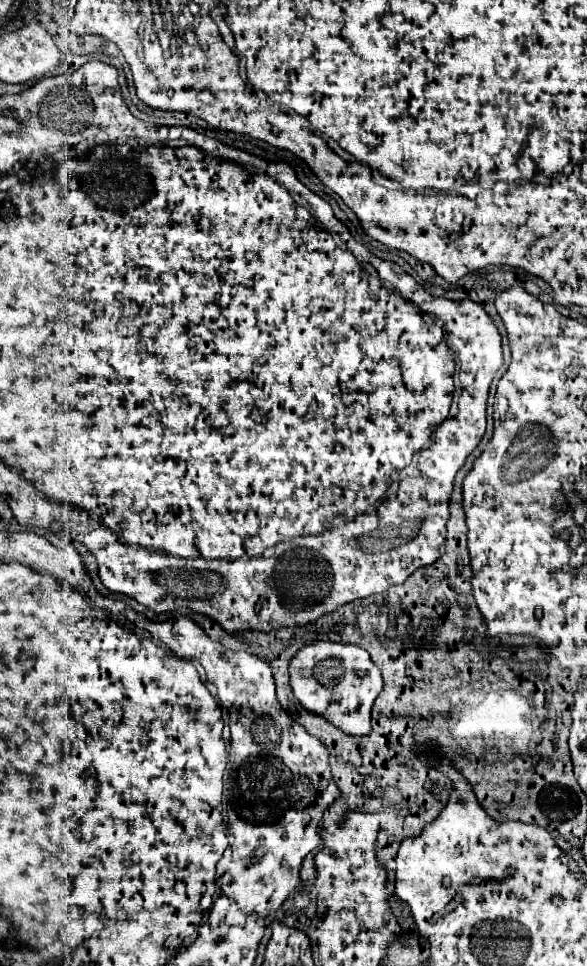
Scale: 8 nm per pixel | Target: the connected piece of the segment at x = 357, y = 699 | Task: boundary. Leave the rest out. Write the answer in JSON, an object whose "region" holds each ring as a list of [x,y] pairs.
{"region":[[[316,642],[304,646],[290,660],[290,686],[304,710],[326,718],[348,736],[362,738],[372,732],[372,704],[384,682],[378,666],[360,646]]]}

